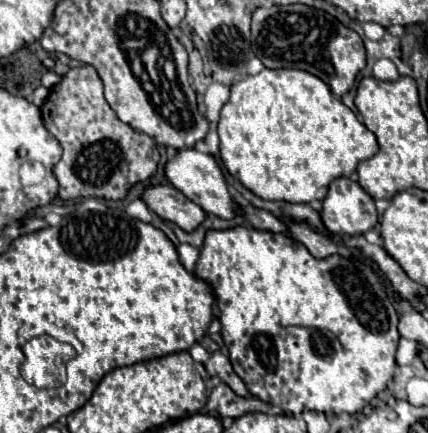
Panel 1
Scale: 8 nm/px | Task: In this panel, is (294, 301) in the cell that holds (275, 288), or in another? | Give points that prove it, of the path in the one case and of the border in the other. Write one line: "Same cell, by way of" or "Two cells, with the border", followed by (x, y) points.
Same cell, by way of (292, 299)

